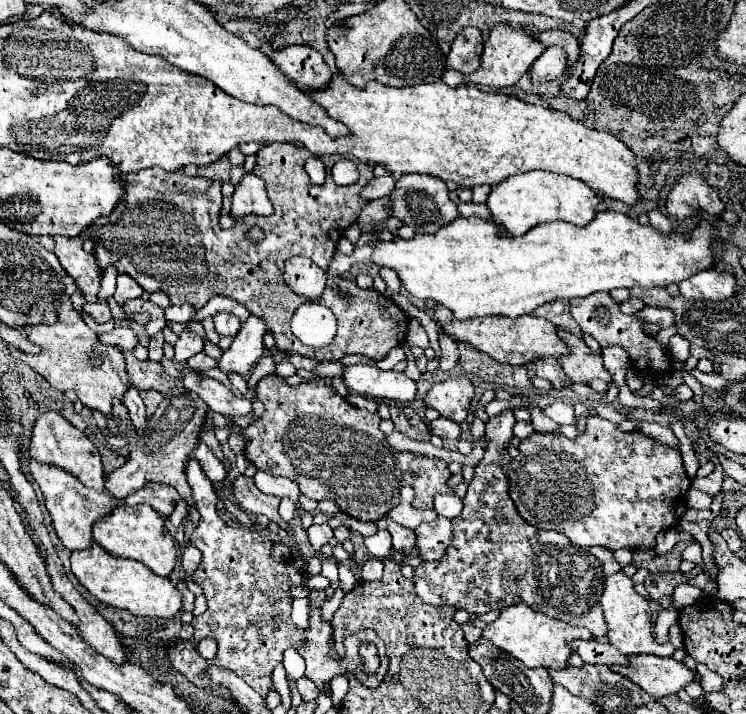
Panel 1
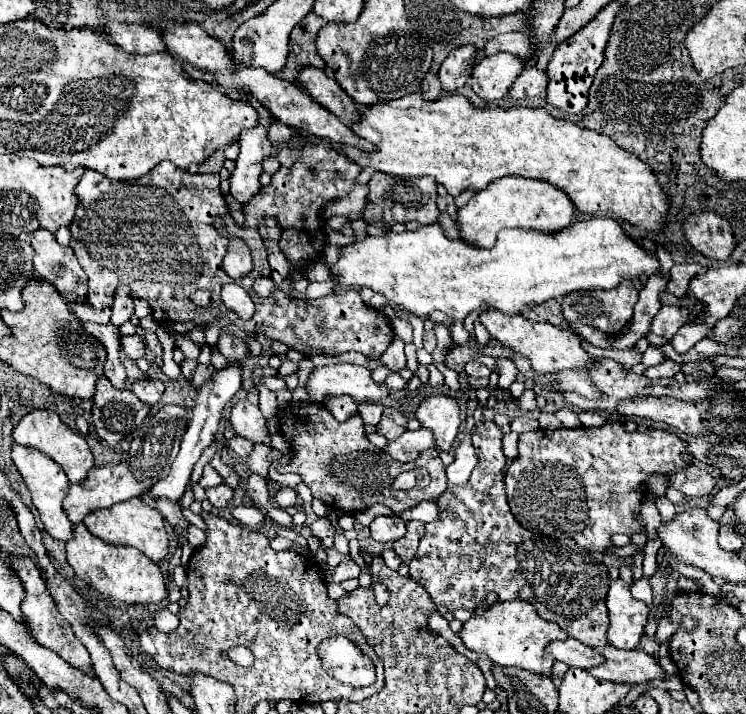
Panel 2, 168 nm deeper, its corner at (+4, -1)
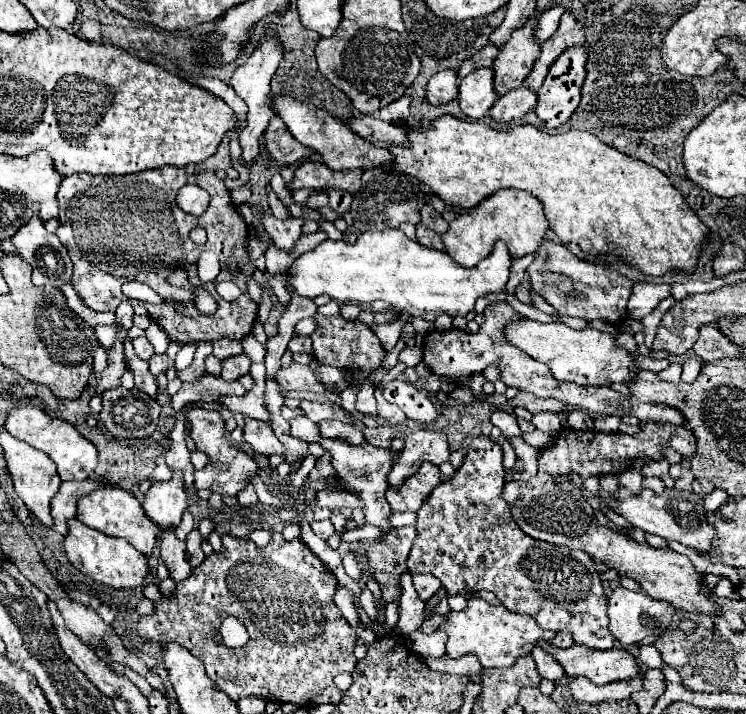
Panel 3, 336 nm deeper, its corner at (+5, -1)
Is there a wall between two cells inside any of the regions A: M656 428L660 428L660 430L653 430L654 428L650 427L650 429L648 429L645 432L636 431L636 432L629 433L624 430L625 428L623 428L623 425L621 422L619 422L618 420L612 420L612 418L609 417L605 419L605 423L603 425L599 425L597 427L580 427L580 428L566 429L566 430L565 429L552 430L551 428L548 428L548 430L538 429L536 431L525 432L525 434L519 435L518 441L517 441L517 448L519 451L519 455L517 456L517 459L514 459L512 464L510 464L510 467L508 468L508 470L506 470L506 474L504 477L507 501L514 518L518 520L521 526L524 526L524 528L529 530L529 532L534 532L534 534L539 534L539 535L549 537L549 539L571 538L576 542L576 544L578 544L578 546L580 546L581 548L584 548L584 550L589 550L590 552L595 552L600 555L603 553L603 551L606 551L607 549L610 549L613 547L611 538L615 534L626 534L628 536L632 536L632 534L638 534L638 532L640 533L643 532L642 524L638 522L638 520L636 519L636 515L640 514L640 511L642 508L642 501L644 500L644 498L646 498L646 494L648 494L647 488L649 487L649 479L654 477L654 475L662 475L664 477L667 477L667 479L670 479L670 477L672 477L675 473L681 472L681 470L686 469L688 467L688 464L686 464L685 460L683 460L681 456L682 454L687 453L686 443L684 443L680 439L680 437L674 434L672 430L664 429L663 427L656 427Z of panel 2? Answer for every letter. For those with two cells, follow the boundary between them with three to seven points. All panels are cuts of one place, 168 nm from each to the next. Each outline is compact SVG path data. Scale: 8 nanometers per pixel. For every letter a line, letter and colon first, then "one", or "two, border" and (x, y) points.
A: one

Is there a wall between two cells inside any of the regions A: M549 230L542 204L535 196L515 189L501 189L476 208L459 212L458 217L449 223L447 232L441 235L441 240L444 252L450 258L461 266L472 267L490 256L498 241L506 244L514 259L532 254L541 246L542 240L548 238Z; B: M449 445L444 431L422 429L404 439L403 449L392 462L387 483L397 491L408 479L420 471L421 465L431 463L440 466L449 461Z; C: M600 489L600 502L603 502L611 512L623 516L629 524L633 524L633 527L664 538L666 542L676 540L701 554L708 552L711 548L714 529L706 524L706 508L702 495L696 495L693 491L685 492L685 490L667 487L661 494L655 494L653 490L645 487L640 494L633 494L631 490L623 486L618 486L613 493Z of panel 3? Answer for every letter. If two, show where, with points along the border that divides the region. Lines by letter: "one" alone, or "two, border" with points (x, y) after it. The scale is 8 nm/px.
A: one
B: one
C: one

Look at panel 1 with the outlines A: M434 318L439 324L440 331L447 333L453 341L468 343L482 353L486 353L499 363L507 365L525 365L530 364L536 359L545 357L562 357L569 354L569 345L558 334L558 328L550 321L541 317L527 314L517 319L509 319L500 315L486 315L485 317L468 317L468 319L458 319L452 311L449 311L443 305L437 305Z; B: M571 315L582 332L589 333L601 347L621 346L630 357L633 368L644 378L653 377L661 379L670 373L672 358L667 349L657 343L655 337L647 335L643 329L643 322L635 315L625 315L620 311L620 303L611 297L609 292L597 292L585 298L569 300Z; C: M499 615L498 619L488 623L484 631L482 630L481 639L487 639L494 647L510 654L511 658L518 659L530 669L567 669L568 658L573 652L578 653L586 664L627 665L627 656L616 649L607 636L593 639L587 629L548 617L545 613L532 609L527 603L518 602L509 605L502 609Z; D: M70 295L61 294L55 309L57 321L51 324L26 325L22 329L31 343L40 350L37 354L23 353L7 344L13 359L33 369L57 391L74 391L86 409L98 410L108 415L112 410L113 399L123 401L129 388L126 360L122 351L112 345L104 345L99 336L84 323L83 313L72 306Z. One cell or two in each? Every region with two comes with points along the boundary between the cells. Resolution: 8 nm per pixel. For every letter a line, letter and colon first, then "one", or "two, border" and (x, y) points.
A: one
B: one
C: two, border (591, 638), (576, 638), (571, 641), (568, 646), (572, 652)
D: one

